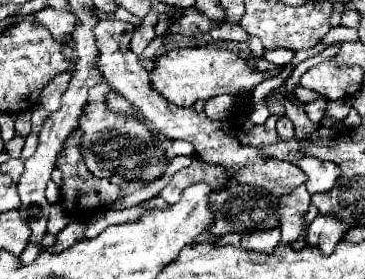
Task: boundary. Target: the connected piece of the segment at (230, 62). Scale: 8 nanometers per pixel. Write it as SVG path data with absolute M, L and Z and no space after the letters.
M194 46L168 48L154 60L148 76L152 90L156 90L164 100L180 108L190 108L196 104L196 100L210 100L220 94L236 96L240 92L250 92L262 80L268 78L264 72L252 70L246 64L246 60L238 58L230 50L212 50L212 48L194 48Z

